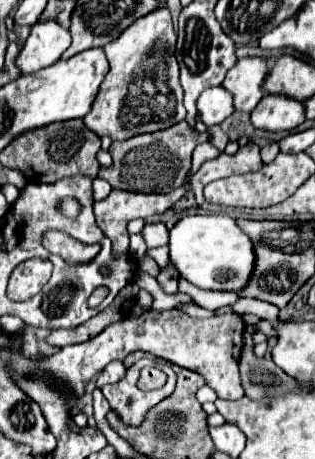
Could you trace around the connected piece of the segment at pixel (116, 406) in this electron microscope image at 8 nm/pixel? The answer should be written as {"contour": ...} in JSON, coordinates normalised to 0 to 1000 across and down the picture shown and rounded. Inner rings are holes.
{"contour":[[[498,780],[441,784],[435,793],[422,793],[403,806],[390,828],[378,828],[371,837],[333,837],[327,841],[327,858],[346,871],[352,889],[371,902],[397,902],[397,911],[416,915],[416,924],[441,924],[454,915],[454,906],[460,906],[460,893],[486,889],[498,876],[530,867],[549,850],[556,850],[556,810],[543,806],[543,797],[530,789],[511,789]],[[473,793],[517,806],[530,815],[530,832],[517,837],[517,845],[454,854],[454,850],[435,845],[435,828],[441,828],[448,802],[460,802]]]}

